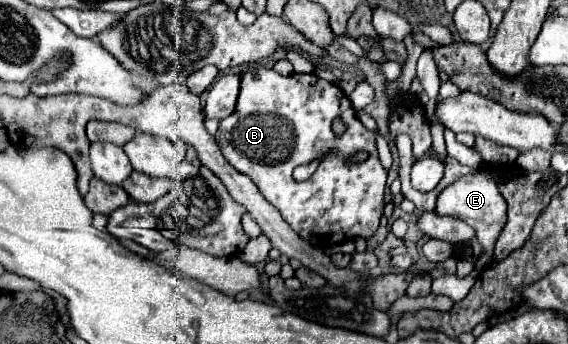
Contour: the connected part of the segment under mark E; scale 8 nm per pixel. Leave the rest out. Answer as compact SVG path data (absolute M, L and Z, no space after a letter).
M482 166L478 172L462 176L456 182L452 182L450 186L446 186L440 192L438 200L436 200L436 210L434 212L438 216L446 216L448 214L448 216L460 218L460 220L464 220L468 226L472 226L476 230L476 238L478 238L478 242L484 248L482 258L478 260L478 264L475 264L476 272L481 273L492 262L494 242L496 242L498 234L502 232L502 228L506 224L506 200L498 192L496 178L492 176L492 172L486 166Z

